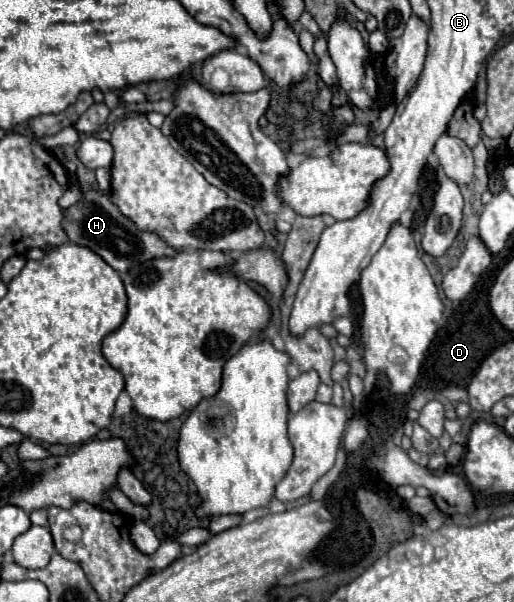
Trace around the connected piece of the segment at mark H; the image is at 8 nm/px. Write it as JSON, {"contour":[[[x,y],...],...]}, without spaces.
{"contour":[[[83,192],[83,198],[77,204],[73,204],[71,208],[67,208],[63,228],[65,228],[67,236],[69,236],[69,242],[91,248],[111,268],[115,268],[117,272],[125,272],[131,266],[137,266],[137,264],[147,262],[147,260],[157,258],[157,256],[173,256],[173,254],[177,254],[177,250],[169,248],[155,234],[137,230],[137,226],[131,220],[127,220],[117,210],[117,206],[113,206],[109,202],[109,196],[99,194],[99,192]]]}

